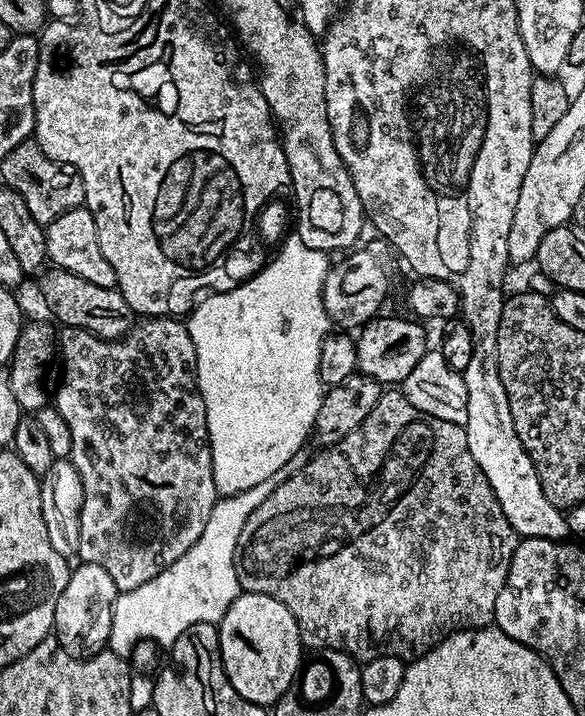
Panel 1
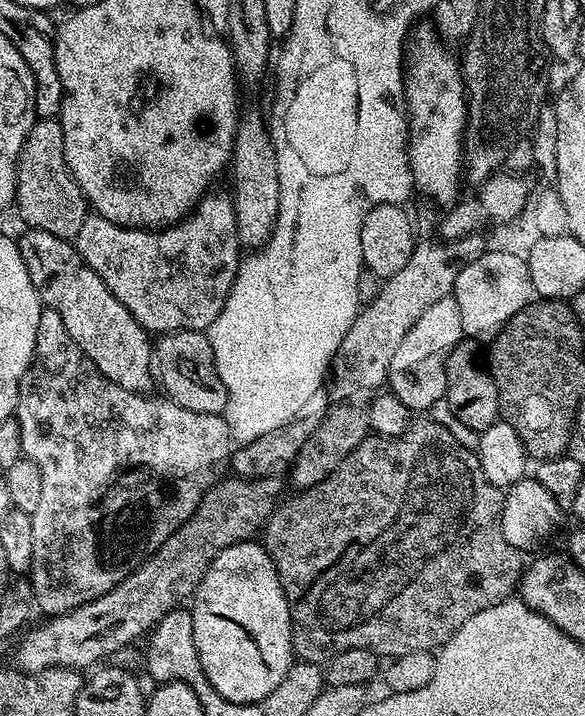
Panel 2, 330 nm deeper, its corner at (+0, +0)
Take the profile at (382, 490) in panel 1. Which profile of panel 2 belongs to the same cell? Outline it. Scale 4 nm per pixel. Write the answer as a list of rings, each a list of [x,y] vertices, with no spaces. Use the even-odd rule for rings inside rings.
[[[425,418],[421,424],[413,423],[401,436],[369,435],[337,468],[313,488],[305,488],[289,504],[281,503],[262,529],[262,543],[278,570],[280,585],[292,619],[292,650],[305,664],[327,665],[346,650],[370,650],[377,658],[395,658],[402,654],[432,652],[444,647],[445,642],[466,622],[490,606],[509,599],[517,591],[526,567],[521,551],[503,537],[503,506],[505,493],[486,478],[477,453],[464,448],[446,430],[446,426]]]

